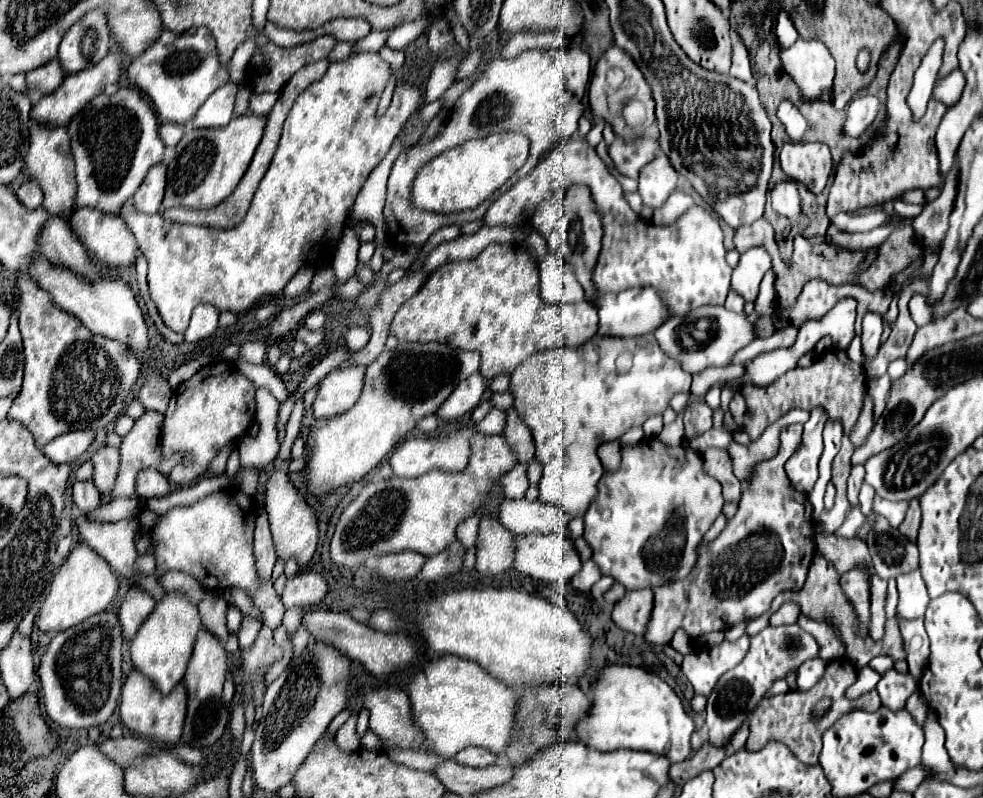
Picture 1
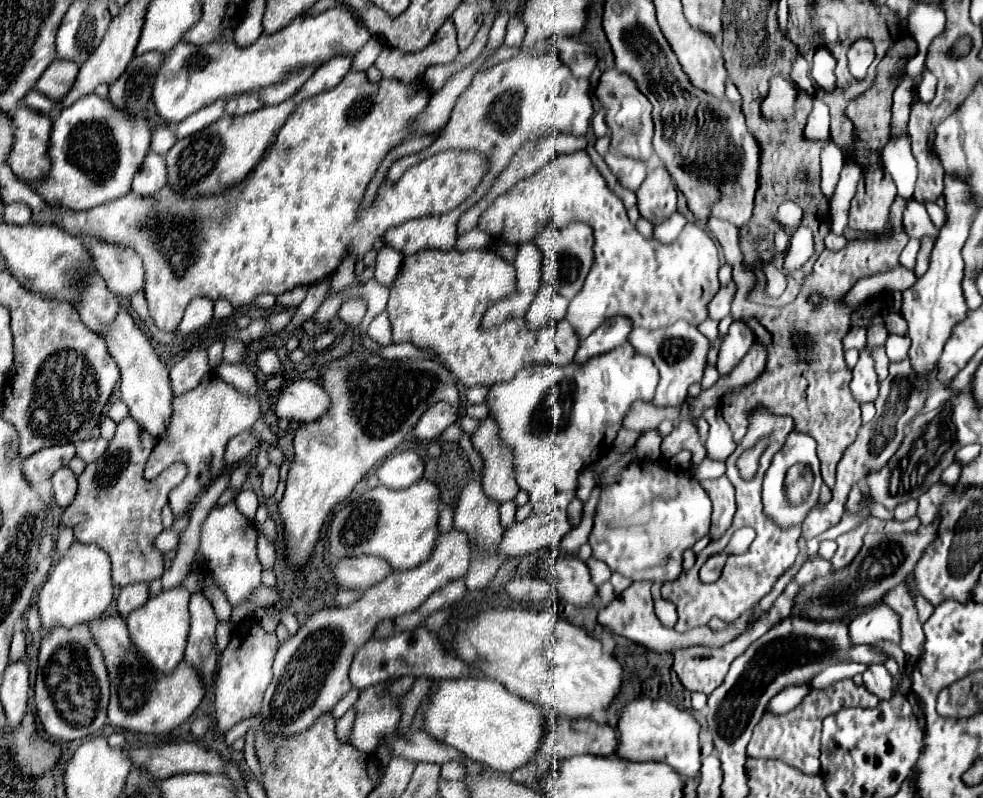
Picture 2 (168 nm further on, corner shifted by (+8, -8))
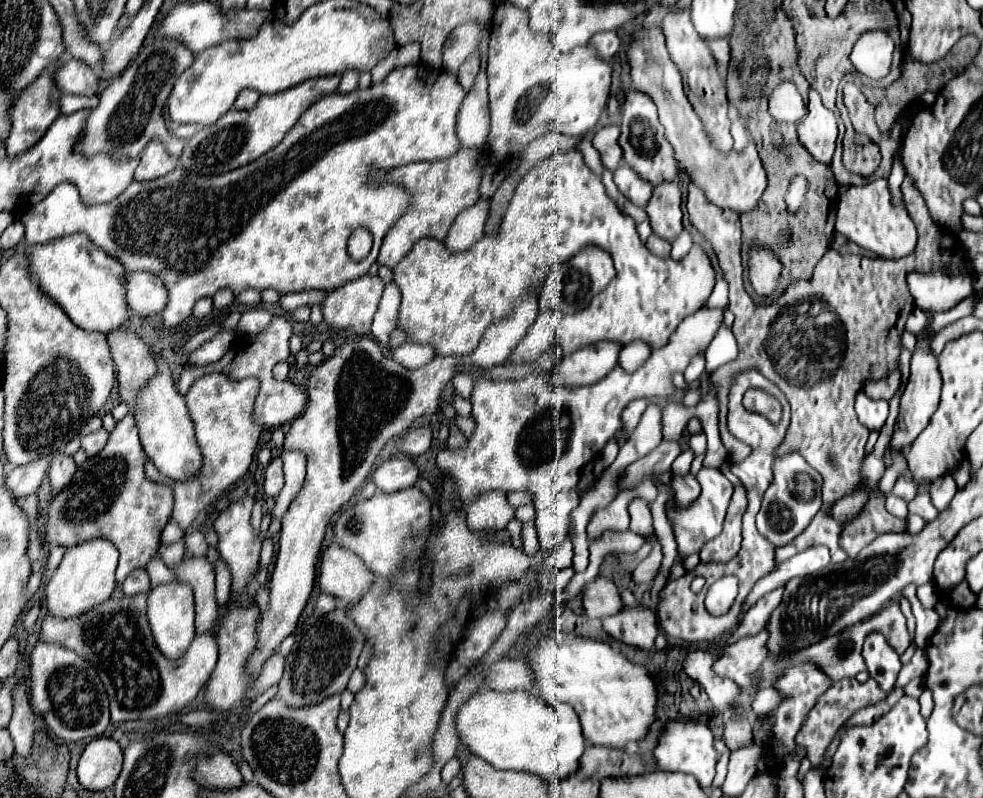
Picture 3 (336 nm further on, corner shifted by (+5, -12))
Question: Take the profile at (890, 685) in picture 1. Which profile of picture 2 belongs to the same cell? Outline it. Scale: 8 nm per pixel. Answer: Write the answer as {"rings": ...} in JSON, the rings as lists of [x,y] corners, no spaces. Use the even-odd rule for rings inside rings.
{"rings":[[[872,663],[868,665],[868,669],[864,671],[864,685],[870,693],[878,695],[880,701],[886,701],[892,697],[892,687],[894,687],[894,679],[888,673],[888,669],[884,665]]]}

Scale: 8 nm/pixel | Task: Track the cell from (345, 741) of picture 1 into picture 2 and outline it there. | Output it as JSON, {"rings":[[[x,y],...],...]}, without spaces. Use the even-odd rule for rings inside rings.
{"rings":[[[350,709],[344,717],[340,717],[336,721],[336,735],[340,741],[346,741],[348,733],[350,733],[350,727],[352,727],[352,721],[354,721],[354,709]]]}

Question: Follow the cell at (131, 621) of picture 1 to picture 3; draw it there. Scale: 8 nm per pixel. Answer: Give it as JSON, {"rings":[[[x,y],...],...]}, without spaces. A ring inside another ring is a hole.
{"rings":[[[135,571],[131,573],[131,577],[127,577],[127,581],[121,585],[123,587],[123,593],[127,597],[133,597],[133,595],[139,595],[139,593],[149,593],[151,587],[149,587],[149,575],[147,571]]]}

